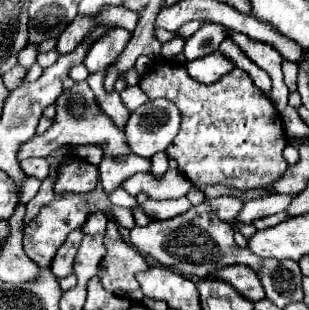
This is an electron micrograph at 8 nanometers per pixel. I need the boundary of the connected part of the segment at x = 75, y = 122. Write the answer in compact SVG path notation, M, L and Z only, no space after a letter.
M76 82L70 88L70 92L64 90L58 96L58 100L56 100L56 116L52 120L52 126L46 130L46 134L34 136L32 140L22 144L20 152L18 152L18 160L44 158L50 152L54 152L56 148L66 146L66 144L100 146L104 156L126 156L126 154L132 154L132 150L128 148L128 142L126 142L124 130L116 128L116 124L112 124L112 120L108 120L108 116L104 116L104 112L100 110L100 106L94 100L94 92L90 90L88 82Z

